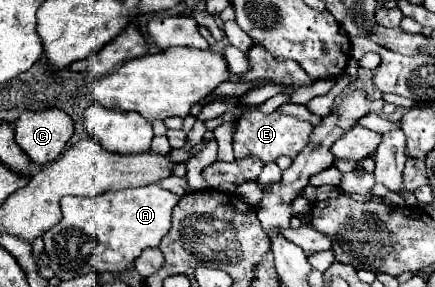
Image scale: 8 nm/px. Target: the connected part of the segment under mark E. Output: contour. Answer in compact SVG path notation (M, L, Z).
M247 110L241 120L235 124L235 138L233 138L233 148L235 148L235 158L245 158L245 156L259 156L263 162L275 162L281 154L295 158L309 142L313 126L309 122L301 122L293 116L287 114L261 114L259 110Z

